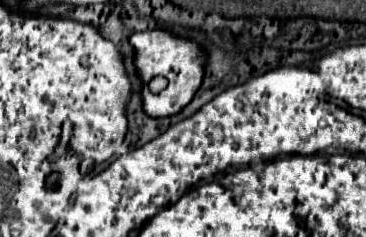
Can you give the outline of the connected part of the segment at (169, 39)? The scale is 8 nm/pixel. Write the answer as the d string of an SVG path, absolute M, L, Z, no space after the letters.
M162 29L134 33L130 37L130 43L136 49L136 67L138 67L138 73L140 73L144 83L148 81L148 77L156 77L156 75L164 75L170 81L168 89L164 89L160 93L152 93L146 87L142 89L142 93L144 93L144 111L150 117L176 115L184 105L190 103L190 99L194 97L198 87L202 85L204 67L206 67L206 61L208 61L204 49L192 39L178 37L178 35L174 35L170 31L162 31Z

